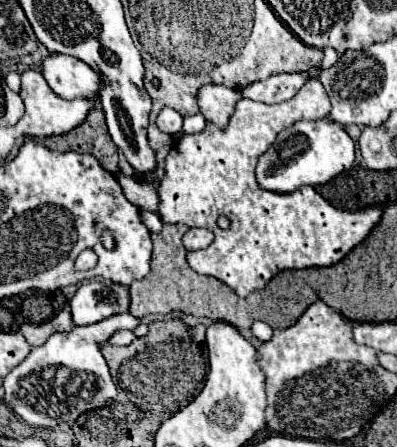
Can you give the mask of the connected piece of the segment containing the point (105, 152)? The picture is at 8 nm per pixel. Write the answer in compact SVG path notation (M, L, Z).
M100 105L92 107L86 121L64 135L52 135L44 139L44 145L52 151L76 151L90 153L98 159L98 163L112 175L118 173L118 147L112 143L106 123L104 111Z

